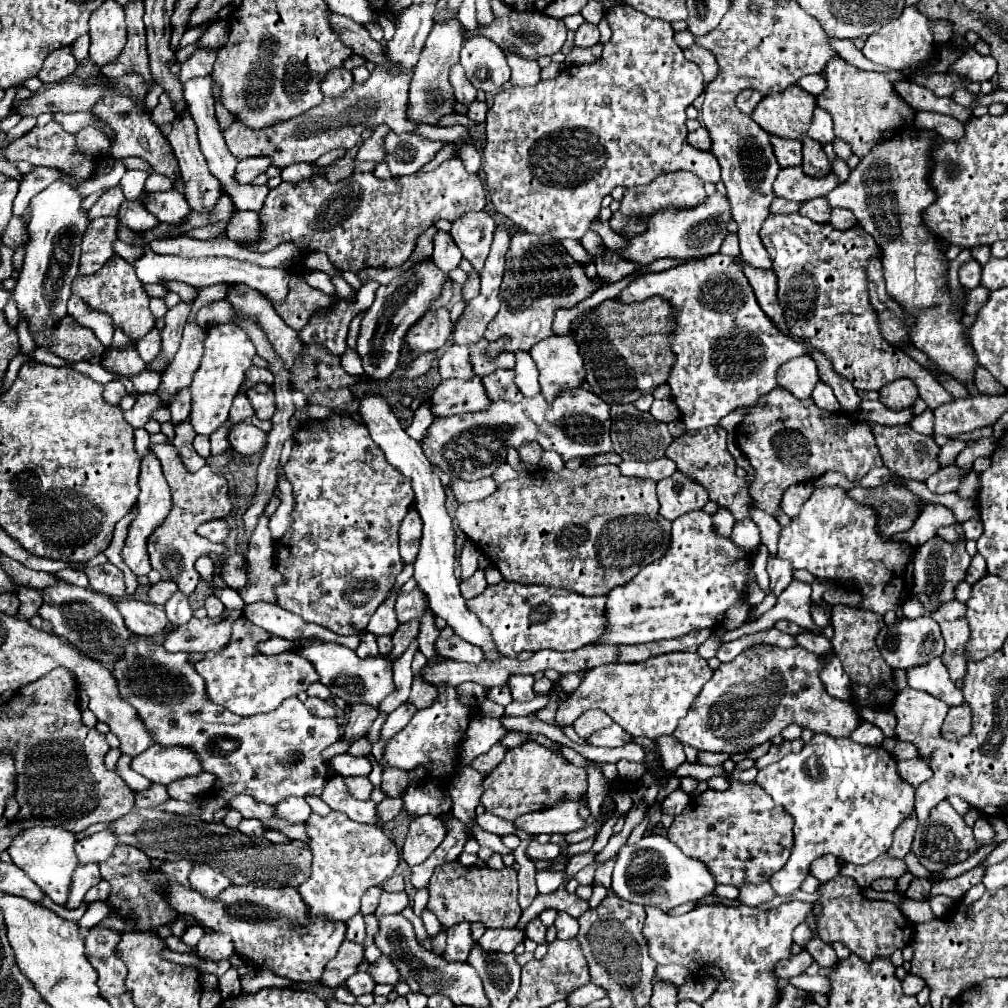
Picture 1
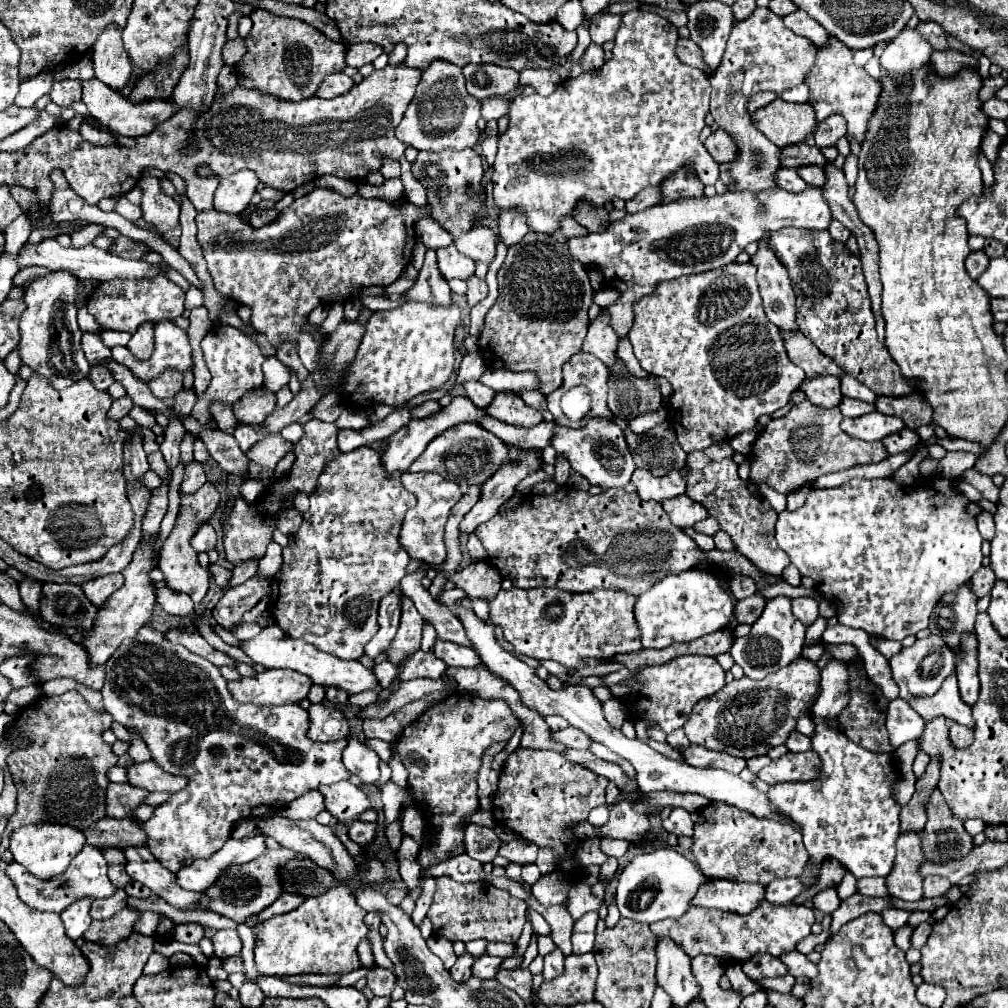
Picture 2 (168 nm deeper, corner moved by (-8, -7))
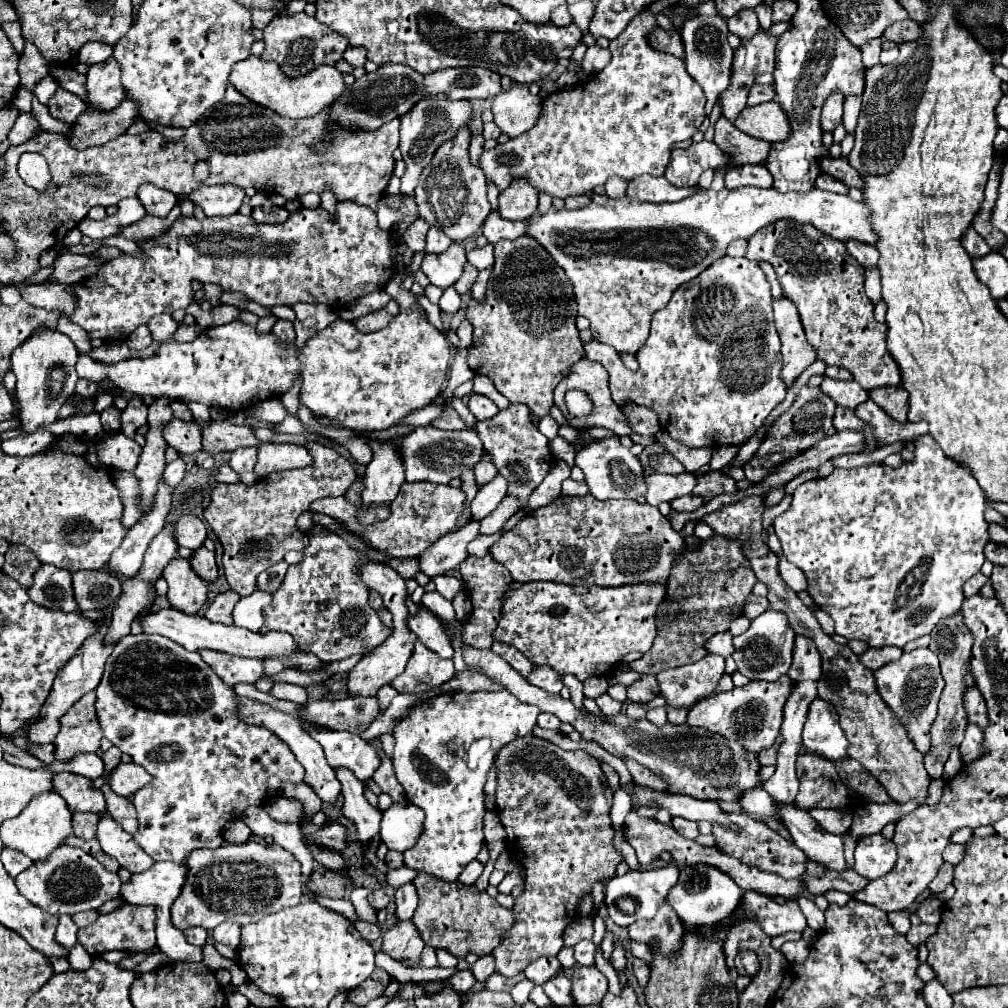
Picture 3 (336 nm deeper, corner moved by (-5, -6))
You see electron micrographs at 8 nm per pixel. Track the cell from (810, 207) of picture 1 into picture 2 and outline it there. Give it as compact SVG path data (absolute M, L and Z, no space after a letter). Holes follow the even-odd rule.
M834 220L834 224L830 226L830 230L828 230L828 232L832 234L832 238L834 238L834 240L838 240L838 242L842 242L842 244L846 244L846 242L848 242L848 238L850 238L850 230L848 230L846 226L838 224L838 220Z

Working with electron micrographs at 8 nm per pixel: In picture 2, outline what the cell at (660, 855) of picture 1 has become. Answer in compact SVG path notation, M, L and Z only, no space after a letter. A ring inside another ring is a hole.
M656 848L634 856L634 860L622 870L618 878L616 906L622 918L630 918L634 922L652 924L664 918L678 918L686 908L690 908L694 892L698 892L704 882L706 876L702 876L694 862L678 854L674 848Z

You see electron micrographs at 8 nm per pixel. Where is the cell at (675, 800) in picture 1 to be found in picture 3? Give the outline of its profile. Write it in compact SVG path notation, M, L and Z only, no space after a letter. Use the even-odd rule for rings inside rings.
M673 817L671 819L671 827L675 827L675 831L679 831L679 835L687 837L687 839L695 839L699 835L697 831L697 823L693 821L687 821L683 817Z

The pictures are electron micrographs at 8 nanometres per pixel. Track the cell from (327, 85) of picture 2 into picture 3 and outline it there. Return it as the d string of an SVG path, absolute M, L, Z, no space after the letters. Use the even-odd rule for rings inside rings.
M251 55L251 59L235 63L229 81L251 101L255 101L279 115L287 115L291 119L311 117L315 113L319 113L323 107L333 103L343 93L343 85L345 85L343 75L335 67L317 67L315 71L311 71L311 75L303 75L299 79L289 79L279 71L277 63L267 63L253 55Z

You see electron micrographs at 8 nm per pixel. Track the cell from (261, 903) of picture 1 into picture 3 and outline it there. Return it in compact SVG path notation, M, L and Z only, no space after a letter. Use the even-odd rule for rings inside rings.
M103 815L103 819L99 821L97 841L101 843L101 849L107 855L115 857L121 863L121 867L125 867L131 873L143 873L151 869L155 863L143 849L137 847L133 835L123 831L123 827L107 815Z

